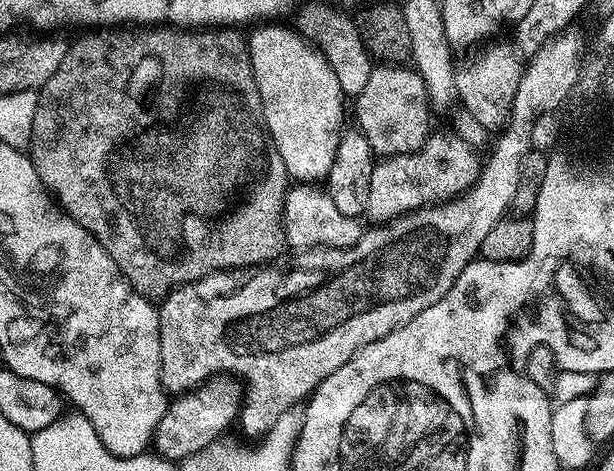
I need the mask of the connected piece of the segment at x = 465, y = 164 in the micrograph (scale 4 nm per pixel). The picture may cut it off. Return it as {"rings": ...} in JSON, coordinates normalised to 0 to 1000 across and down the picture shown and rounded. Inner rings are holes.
{"rings":[[[739,280],[730,285],[702,282],[694,304],[669,327],[640,327],[611,342],[606,365],[606,399],[599,399],[599,442],[594,461],[609,476],[640,471],[653,454],[669,454],[673,446],[684,446],[689,437],[705,437],[715,429],[731,429],[736,420],[748,420],[752,410],[775,391],[779,367],[785,363],[780,321],[769,316]]]}

